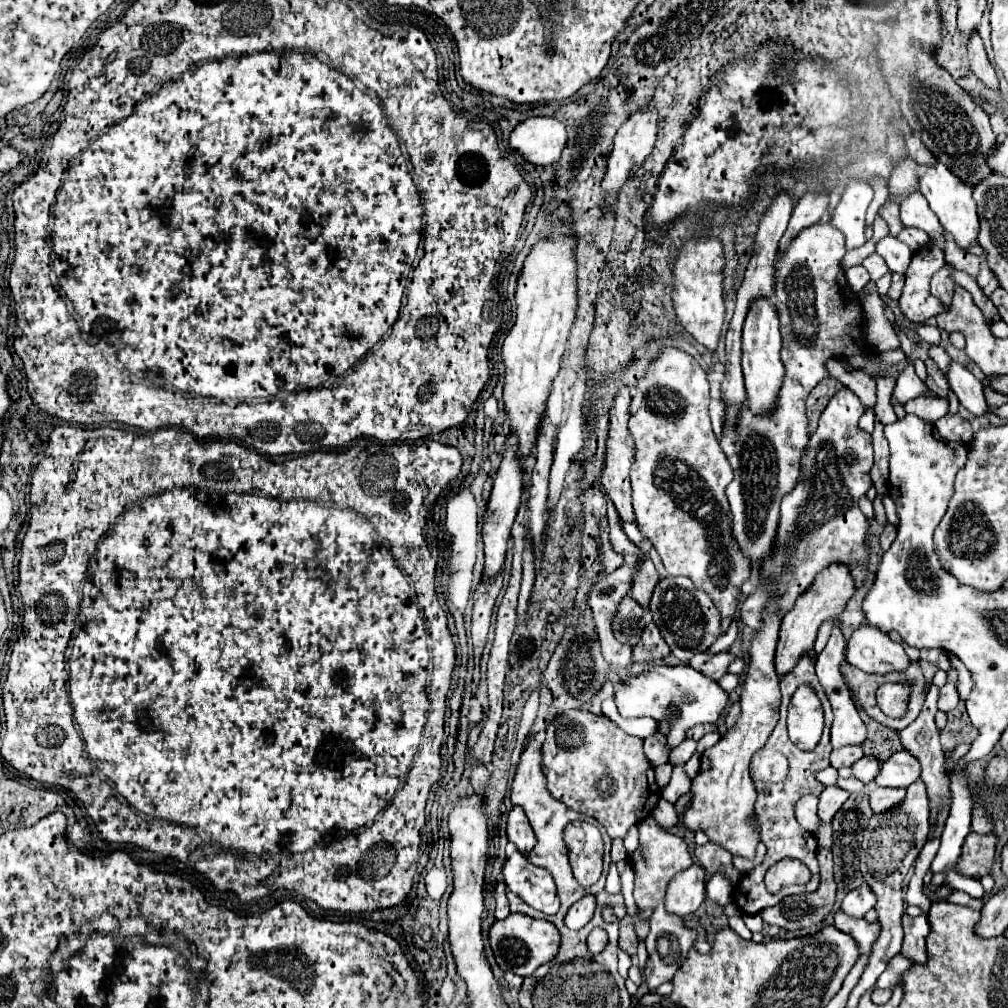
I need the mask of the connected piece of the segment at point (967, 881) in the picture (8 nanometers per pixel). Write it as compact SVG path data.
M945 874L947 876L947 884L955 890L961 890L965 894L969 894L971 898L977 898L977 900L983 900L985 896L985 890L981 886L979 880L973 880L973 878L967 878L967 876L961 876L961 874Z

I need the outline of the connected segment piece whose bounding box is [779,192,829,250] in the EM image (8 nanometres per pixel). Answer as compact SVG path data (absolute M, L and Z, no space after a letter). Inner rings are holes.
M807 192L793 208L791 214L791 222L785 230L785 236L779 242L779 248L785 250L789 246L789 242L793 240L793 236L797 236L801 232L801 228L807 228L811 224L817 224L823 216L823 212L829 206L829 194L827 192Z

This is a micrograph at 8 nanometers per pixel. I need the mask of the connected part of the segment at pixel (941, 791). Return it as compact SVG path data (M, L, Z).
M931 686L929 694L927 694L927 700L923 704L923 710L921 710L921 718L917 718L911 726L907 726L905 730L899 732L899 740L901 740L901 746L913 754L919 764L921 764L921 778L927 786L927 794L929 794L929 802L931 802L931 832L935 830L935 818L937 818L937 808L939 804L951 804L951 794L949 794L949 776L945 774L943 770L943 762L945 762L945 754L941 750L941 744L939 744L939 728L935 726L935 714L937 714L937 696L939 696L939 688L937 686Z

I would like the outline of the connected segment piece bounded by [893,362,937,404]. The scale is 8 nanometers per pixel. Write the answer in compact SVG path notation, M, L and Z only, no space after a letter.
M909 362L909 364L903 368L903 372L899 374L893 396L895 396L901 404L905 404L907 400L913 400L913 398L917 398L917 396L931 396L931 398L937 398L937 394L931 392L931 390L917 378L915 368L913 368L911 362Z

